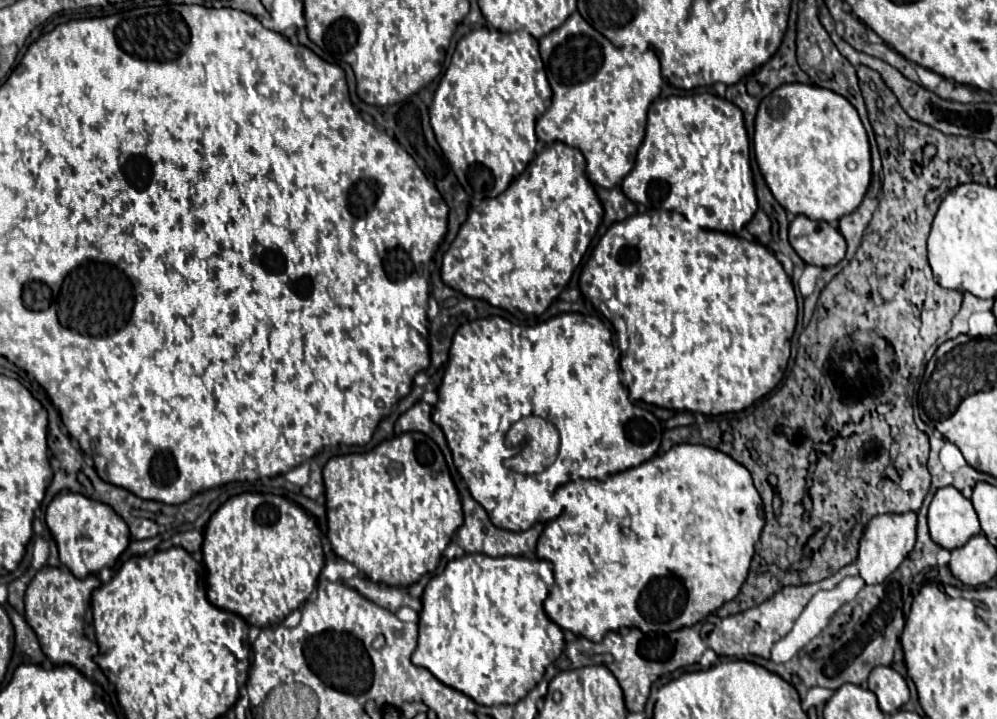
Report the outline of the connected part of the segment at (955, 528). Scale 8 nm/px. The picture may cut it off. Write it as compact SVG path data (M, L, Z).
M939 488L929 504L929 532L941 548L953 550L963 546L971 536L981 534L979 520L971 500L957 488Z

